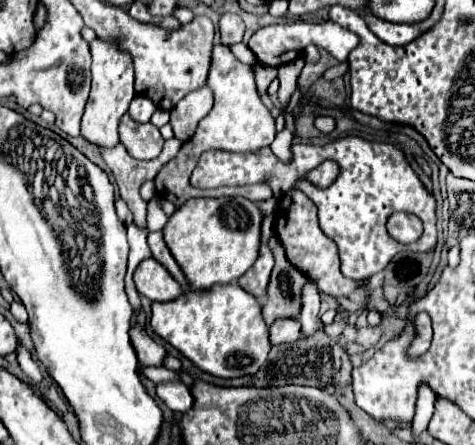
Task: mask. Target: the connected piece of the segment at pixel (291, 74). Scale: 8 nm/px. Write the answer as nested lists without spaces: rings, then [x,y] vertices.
[[[298,57],[286,65],[280,65],[278,67],[278,79],[280,79],[280,91],[278,91],[278,97],[284,105],[288,105],[290,101],[290,95],[296,91],[296,85],[298,85],[298,77],[300,77],[300,71],[304,67],[304,59]]]

